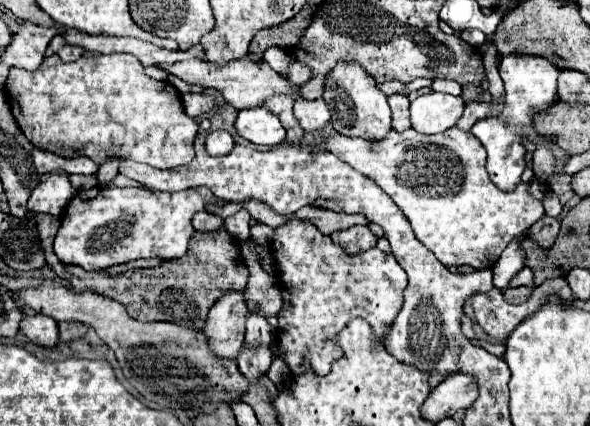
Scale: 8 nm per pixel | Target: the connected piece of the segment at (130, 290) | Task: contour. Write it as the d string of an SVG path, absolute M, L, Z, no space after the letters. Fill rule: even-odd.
M32 214L38 220L38 232L44 246L44 256L56 276L68 280L78 292L102 294L120 302L128 314L140 322L178 322L188 328L202 330L208 310L216 304L216 300L230 290L244 290L248 284L248 268L238 252L238 242L234 236L226 232L226 228L218 228L214 232L194 232L188 244L188 252L182 258L168 260L156 268L140 268L128 270L116 276L106 272L86 272L78 266L62 264L52 252L52 240L58 230L58 218L50 218L48 214ZM240 256L240 258L238 258Z

